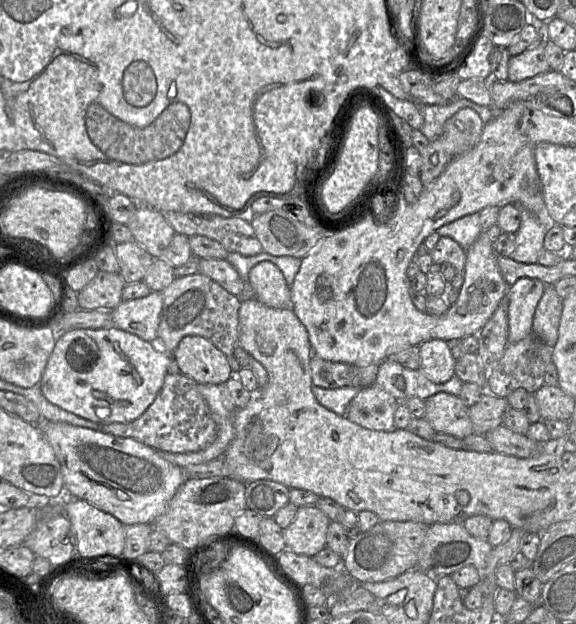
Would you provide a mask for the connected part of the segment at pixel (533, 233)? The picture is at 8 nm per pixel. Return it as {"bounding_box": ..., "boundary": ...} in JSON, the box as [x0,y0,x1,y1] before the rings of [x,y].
{"bounding_box":[510,205,549,264],"boundary":[[[520,205],[521,225],[516,235],[516,248],[510,258],[524,264],[535,264],[543,249],[543,240],[549,222],[539,221],[530,211]]]}

